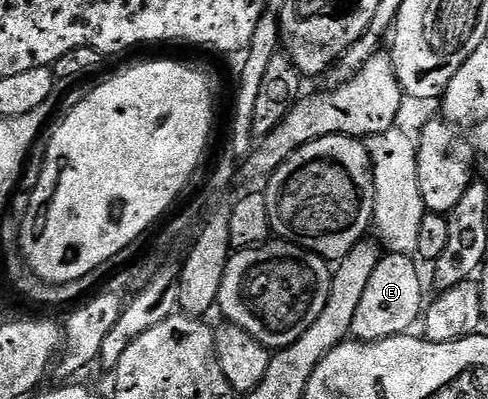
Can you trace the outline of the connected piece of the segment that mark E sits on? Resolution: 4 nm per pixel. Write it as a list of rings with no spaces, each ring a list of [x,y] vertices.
[[[390,252],[383,255],[382,260],[372,270],[372,279],[364,289],[364,295],[360,298],[360,306],[356,309],[356,318],[352,318],[352,330],[350,336],[356,340],[383,340],[389,336],[400,336],[411,331],[410,328],[419,323],[424,312],[424,299],[422,300],[422,276],[418,273],[419,265],[409,255],[401,252]]]

